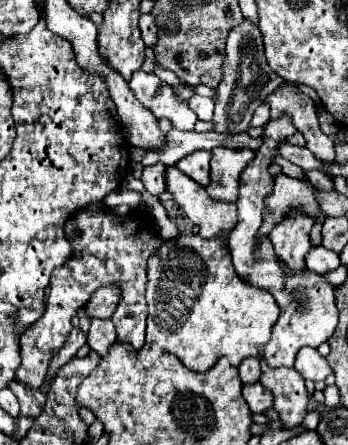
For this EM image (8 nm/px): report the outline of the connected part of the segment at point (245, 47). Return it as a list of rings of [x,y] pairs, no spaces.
[[[243,19],[239,27],[233,27],[229,31],[227,47],[225,47],[225,61],[223,61],[223,79],[215,87],[215,113],[213,113],[213,131],[215,133],[243,133],[249,129],[253,111],[259,107],[259,103],[265,101],[269,93],[273,93],[283,79],[277,79],[275,71],[267,67],[265,51],[263,51],[263,35],[257,29],[257,23],[251,19]]]

